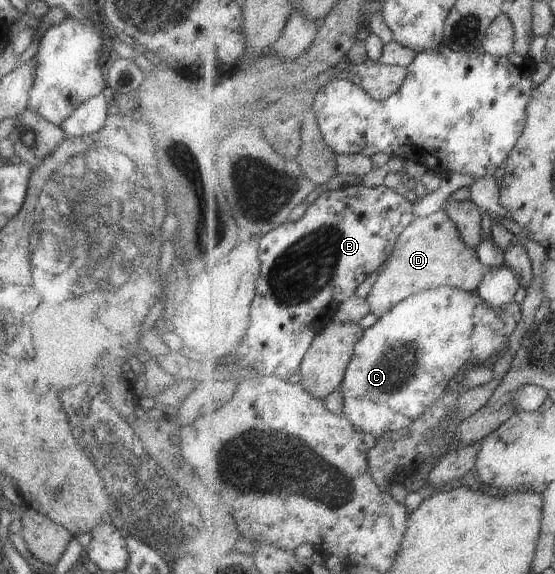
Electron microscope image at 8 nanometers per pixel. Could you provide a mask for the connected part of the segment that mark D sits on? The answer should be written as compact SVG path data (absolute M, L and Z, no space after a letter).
M444 209L427 217L418 217L400 235L395 249L382 268L370 293L367 295L371 312L381 319L399 302L413 294L452 286L468 293L479 290L486 267L477 256L477 250L468 247Z

